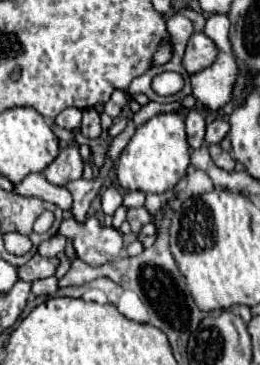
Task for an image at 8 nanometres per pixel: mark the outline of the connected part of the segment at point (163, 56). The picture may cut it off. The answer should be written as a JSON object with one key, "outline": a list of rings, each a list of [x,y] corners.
{"outline":[[[162,40],[160,46],[158,46],[158,50],[156,50],[156,54],[152,56],[152,64],[154,64],[154,66],[162,66],[162,64],[166,64],[170,58],[172,58],[172,48],[170,48],[170,44],[168,44],[166,40]]]}

